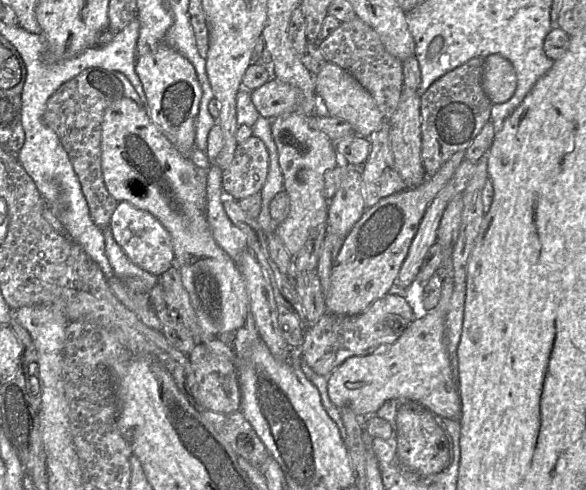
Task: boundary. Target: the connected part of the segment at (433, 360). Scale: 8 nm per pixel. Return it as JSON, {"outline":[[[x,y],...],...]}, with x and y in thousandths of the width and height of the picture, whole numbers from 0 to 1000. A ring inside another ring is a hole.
{"outline":[[[759,559],[747,620],[720,649],[706,649],[667,704],[628,724],[599,727],[558,767],[558,800],[577,833],[594,831],[609,849],[640,847],[662,816],[706,818],[742,849],[785,855],[787,816],[771,765],[759,702],[759,649],[775,590],[770,559]]]}

